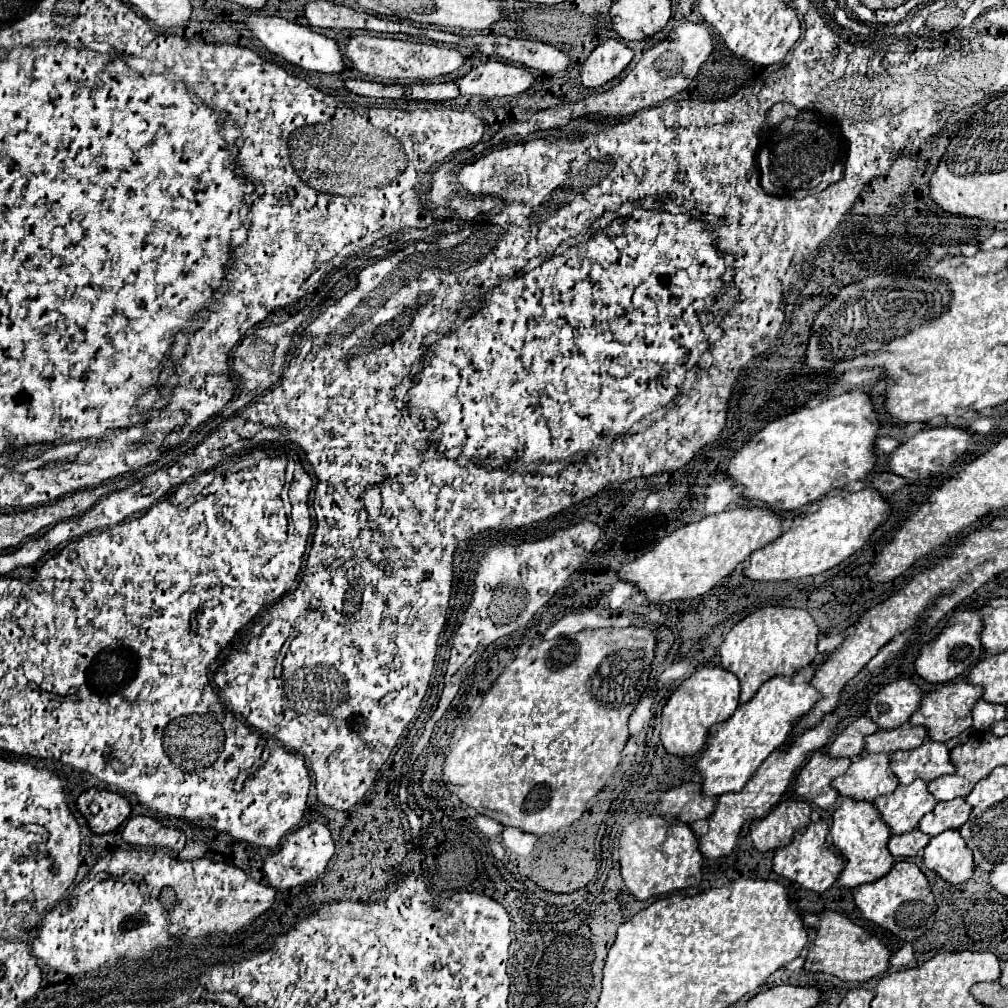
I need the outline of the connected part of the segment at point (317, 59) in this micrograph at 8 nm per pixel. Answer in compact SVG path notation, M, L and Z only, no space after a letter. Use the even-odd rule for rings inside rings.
M248 14L246 26L252 30L254 36L260 38L260 42L274 54L286 58L290 64L302 68L302 70L314 70L322 74L342 74L344 72L344 58L338 48L338 44L324 34L314 32L312 28L292 24L278 16L262 16L262 14Z

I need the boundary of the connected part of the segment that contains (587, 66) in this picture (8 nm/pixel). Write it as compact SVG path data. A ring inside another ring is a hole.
M604 40L584 62L582 66L582 84L588 88L598 88L610 80L614 80L634 58L634 52L618 42L618 40Z

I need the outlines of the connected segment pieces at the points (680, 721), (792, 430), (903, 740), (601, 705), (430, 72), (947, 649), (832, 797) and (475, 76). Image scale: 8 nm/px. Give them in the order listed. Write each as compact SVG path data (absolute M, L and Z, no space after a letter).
M702 668L686 678L662 708L660 740L668 754L684 756L696 754L706 744L708 728L712 724L728 720L740 704L740 682L732 672L724 668Z
M850 390L842 396L822 402L816 408L804 408L766 424L736 452L736 456L728 464L726 476L734 484L742 486L740 498L760 506L768 506L774 512L792 512L806 504L812 504L814 500L820 500L836 488L844 488L848 482L866 480L876 462L874 440L878 432L880 422L876 418L872 398L864 390Z
M904 724L894 730L878 730L870 736L866 736L864 752L866 754L874 754L874 752L888 754L888 752L896 752L896 750L912 750L912 748L918 748L926 738L928 738L928 734L924 728Z
M638 626L582 630L582 632L576 632L576 634L570 634L570 636L544 640L538 646L530 648L530 652L524 658L516 658L496 678L494 686L486 692L478 710L466 722L464 736L452 746L450 754L444 762L444 768L442 768L444 784L456 786L456 790L452 790L452 792L458 794L460 802L474 808L478 814L484 814L484 816L500 822L502 826L512 826L512 828L518 828L522 832L530 832L530 834L536 834L536 836L554 834L560 828L570 826L574 820L578 820L584 814L586 804L602 790L602 786L614 774L614 770L620 762L622 750L628 742L628 718L630 718L632 710L636 708L636 704L640 702L640 694L644 692L644 688L648 684L648 674L650 674L650 664L652 664L652 658L654 658L654 648L656 648L654 632L650 632L648 628L638 628Z
M362 34L350 38L346 48L348 58L352 64L366 76L380 78L380 80L434 80L438 76L452 74L464 66L464 56L456 48L448 48L442 44L422 44L422 42L408 42L408 40L388 40L380 36Z
M954 612L952 618L948 620L948 626L934 638L930 644L924 644L918 658L914 660L914 670L916 674L932 684L940 682L950 682L952 678L960 676L964 670L972 668L980 656L982 656L982 646L980 646L980 630L982 630L982 618L978 612Z
M814 752L796 776L794 792L820 808L830 808L838 800L838 792L830 786L850 766L850 758L832 758L826 752Z
M488 62L484 66L472 68L466 76L456 80L460 94L480 94L486 98L516 96L526 92L532 82L534 76L526 68L504 62Z

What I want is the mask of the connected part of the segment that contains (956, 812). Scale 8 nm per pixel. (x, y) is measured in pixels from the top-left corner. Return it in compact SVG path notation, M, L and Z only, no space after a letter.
M956 798L952 802L938 802L932 812L928 812L920 824L918 830L922 830L928 836L938 836L944 830L958 830L970 816L972 806L964 802L964 798Z

